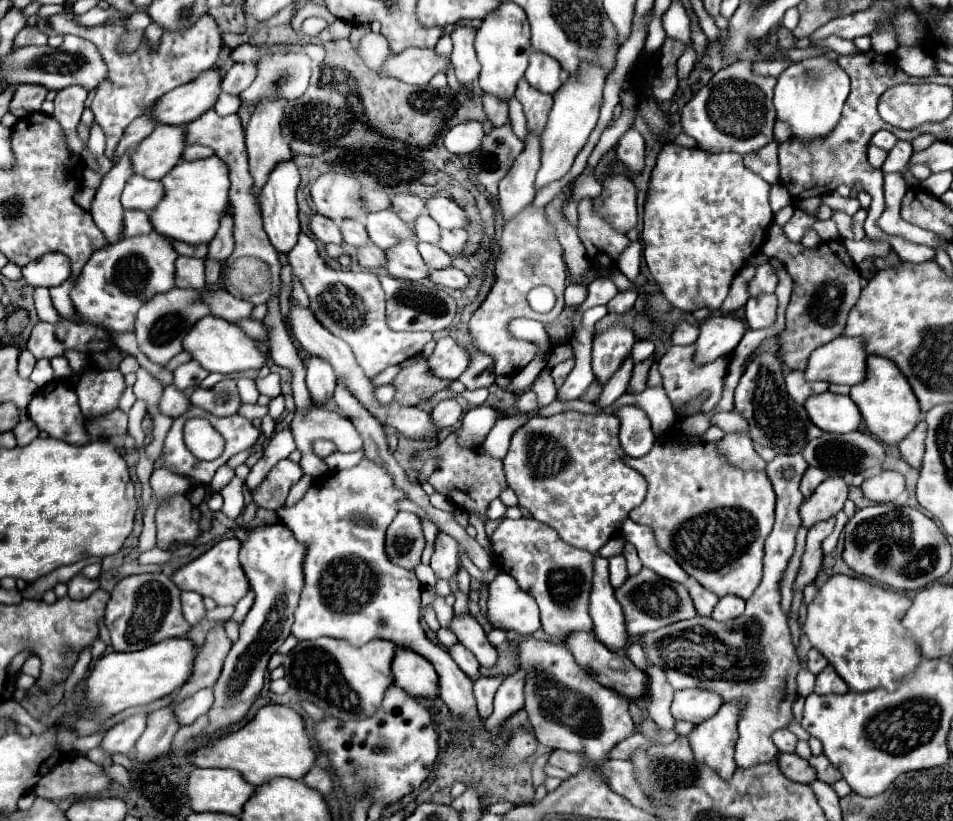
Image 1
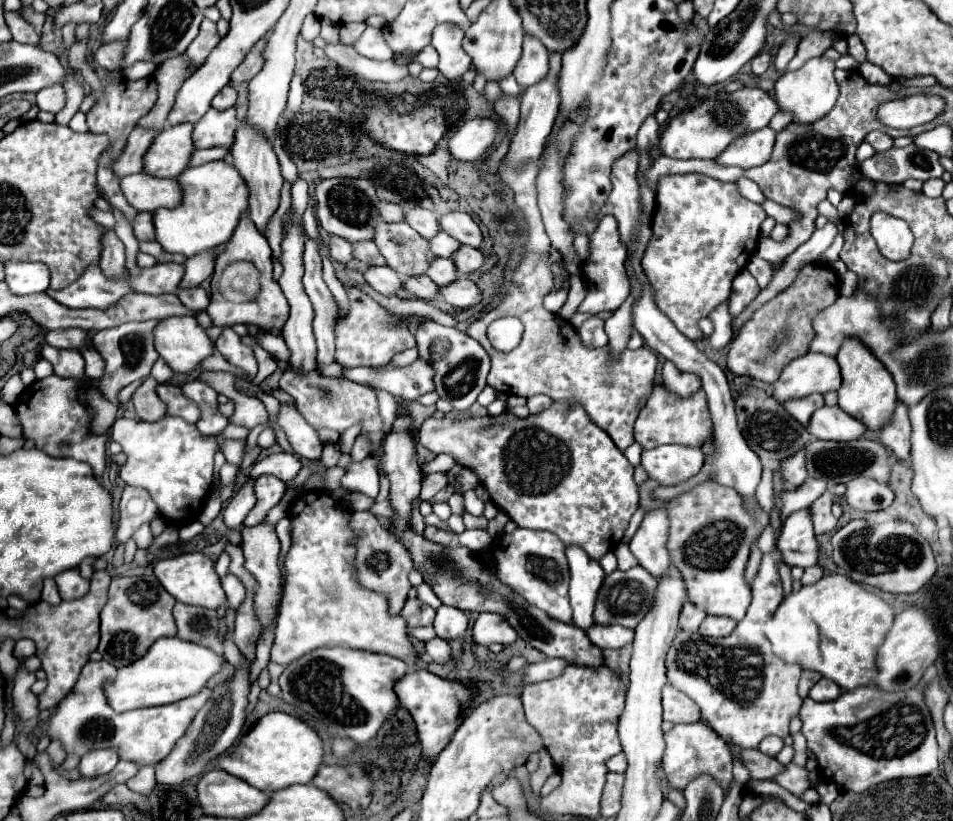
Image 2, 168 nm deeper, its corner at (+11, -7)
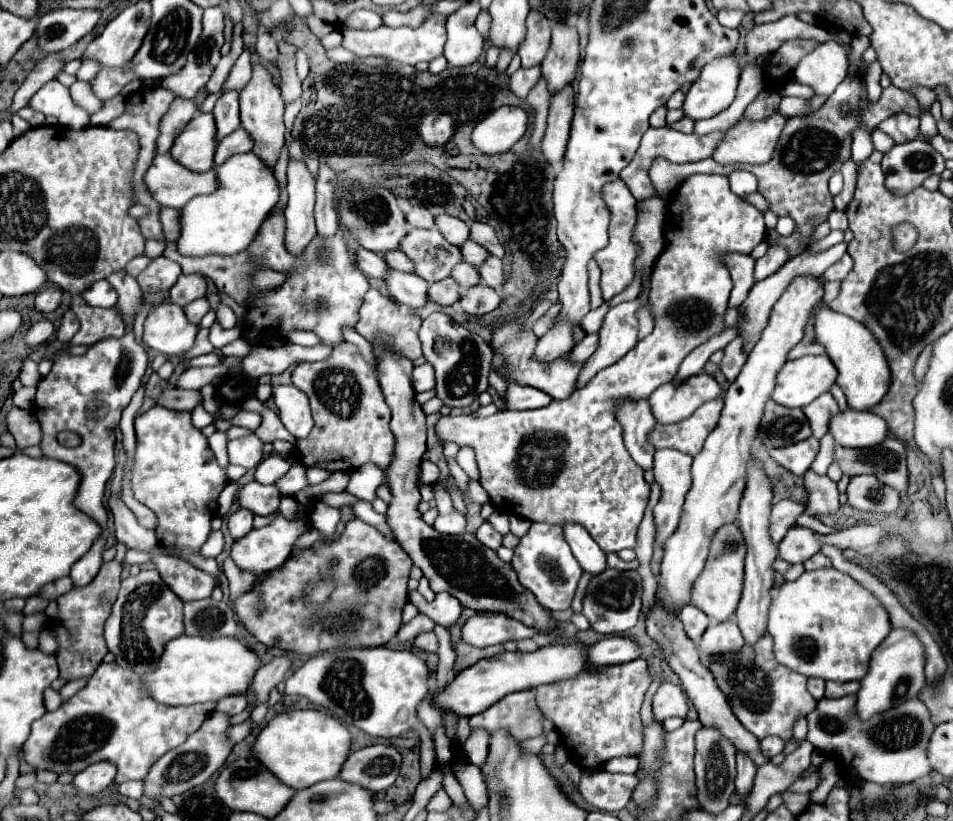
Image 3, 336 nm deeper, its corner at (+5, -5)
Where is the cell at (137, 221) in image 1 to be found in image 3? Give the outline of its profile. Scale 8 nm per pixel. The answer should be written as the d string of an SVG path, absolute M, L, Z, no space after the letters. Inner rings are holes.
M161 208L161 224L163 224L163 236L169 242L175 242L179 238L179 210L175 208Z

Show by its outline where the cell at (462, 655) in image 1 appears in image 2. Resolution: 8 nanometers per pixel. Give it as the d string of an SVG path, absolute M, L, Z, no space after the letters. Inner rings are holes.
M433 638L429 642L425 642L425 658L431 660L431 662L439 662L439 664L445 664L451 660L451 648L445 640L441 638Z

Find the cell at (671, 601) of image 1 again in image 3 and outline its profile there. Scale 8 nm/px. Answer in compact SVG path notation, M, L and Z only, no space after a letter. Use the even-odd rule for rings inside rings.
M607 568L599 576L591 578L585 598L583 598L583 614L595 632L607 630L599 634L627 632L637 624L637 618L641 612L641 594L643 594L643 584L641 584L641 574L637 570L619 572L619 570Z

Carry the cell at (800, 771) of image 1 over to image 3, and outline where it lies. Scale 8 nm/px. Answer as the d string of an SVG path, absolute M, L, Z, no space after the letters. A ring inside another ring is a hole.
M653 608L647 616L647 634L651 636L651 640L655 640L661 650L665 652L667 664L675 670L675 674L681 678L681 686L685 688L689 700L693 702L693 706L697 708L699 720L703 726L711 726L711 728L719 728L719 732L723 732L723 736L727 736L727 740L731 740L731 744L735 744L737 752L743 752L747 756L751 756L751 760L755 762L755 766L761 766L763 762L767 764L769 758L763 756L761 748L759 748L759 740L755 736L751 736L751 732L747 732L739 720L735 718L735 714L731 712L731 706L725 698L723 692L719 692L713 674L699 662L699 652L695 642L691 642L687 638L687 634L683 632L683 624L675 618L675 616L667 616L661 608Z

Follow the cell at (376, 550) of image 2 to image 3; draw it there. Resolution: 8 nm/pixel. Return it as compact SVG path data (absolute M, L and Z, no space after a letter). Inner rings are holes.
M355 518L347 522L339 540L333 544L315 542L311 548L287 560L251 592L239 596L239 600L235 600L235 612L259 642L287 652L295 650L299 654L311 656L335 648L383 646L401 628L401 612L409 602L407 582L411 568L411 558L395 540L383 536L377 528ZM333 558L337 562L331 572L337 582L335 592L327 604L319 608L307 606L303 592L309 590L319 576L327 574ZM259 590L261 600L265 602L261 616L255 610L259 602Z

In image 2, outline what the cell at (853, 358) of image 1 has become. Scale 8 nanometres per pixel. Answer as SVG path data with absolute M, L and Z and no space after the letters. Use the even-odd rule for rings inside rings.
M803 354L791 360L781 376L773 382L771 396L783 404L791 398L803 398L809 394L827 394L841 386L841 374L837 360L825 354Z

